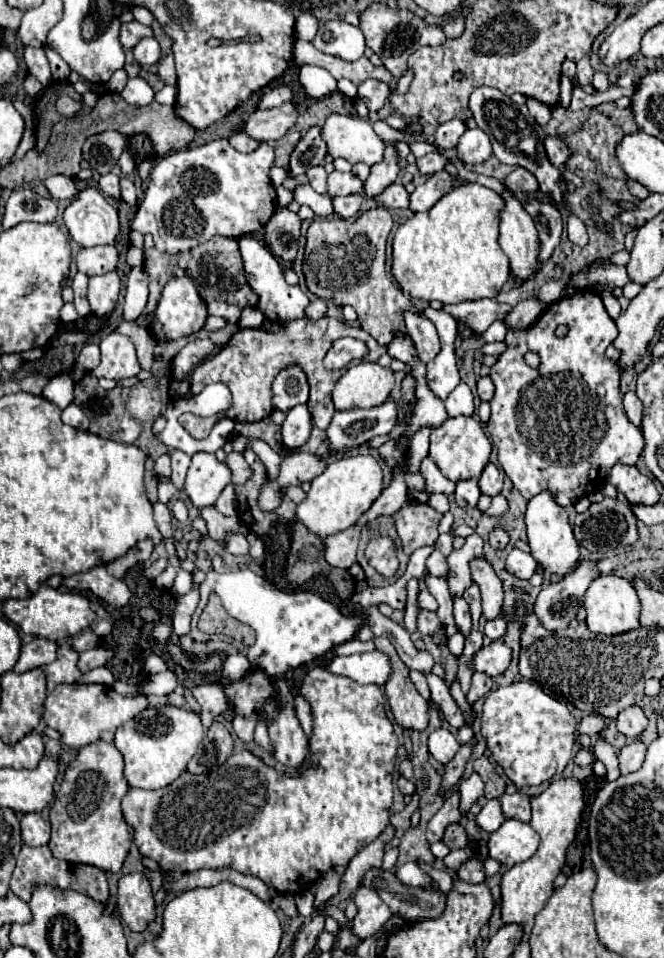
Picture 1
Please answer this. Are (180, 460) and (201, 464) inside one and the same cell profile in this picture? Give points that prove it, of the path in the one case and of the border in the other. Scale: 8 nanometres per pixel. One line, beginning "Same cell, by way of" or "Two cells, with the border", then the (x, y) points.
Two cells, with the border (183, 494), (185, 492), (184, 485), (188, 469), (190, 468), (191, 456)

